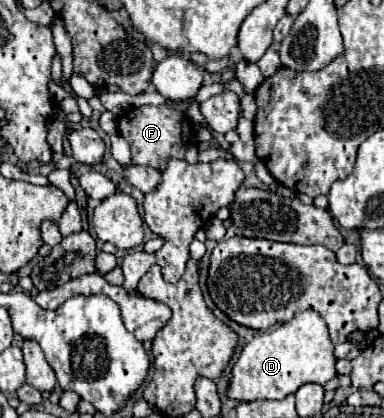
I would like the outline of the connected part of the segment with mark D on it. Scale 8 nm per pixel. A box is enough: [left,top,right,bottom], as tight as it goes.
[227,311,337,401]

